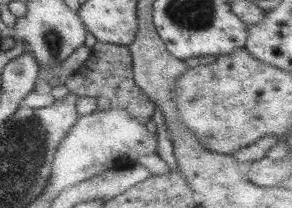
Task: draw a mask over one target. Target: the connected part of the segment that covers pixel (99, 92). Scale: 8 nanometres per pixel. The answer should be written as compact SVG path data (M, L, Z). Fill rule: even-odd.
M96 41L90 48L87 59L63 81L70 93L76 96L93 97L97 101L97 109L123 109L143 125L153 114L153 103L147 98L137 85L132 73L132 59L130 51L125 45L117 45Z

